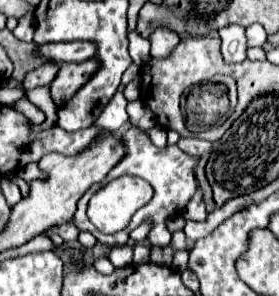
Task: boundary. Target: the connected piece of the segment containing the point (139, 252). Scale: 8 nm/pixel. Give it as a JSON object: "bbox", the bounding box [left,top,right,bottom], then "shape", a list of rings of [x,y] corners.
{"bbox":[134,242,150,264],"shape":[[[142,242],[134,244],[134,264],[148,264],[150,262],[150,248]]]}

